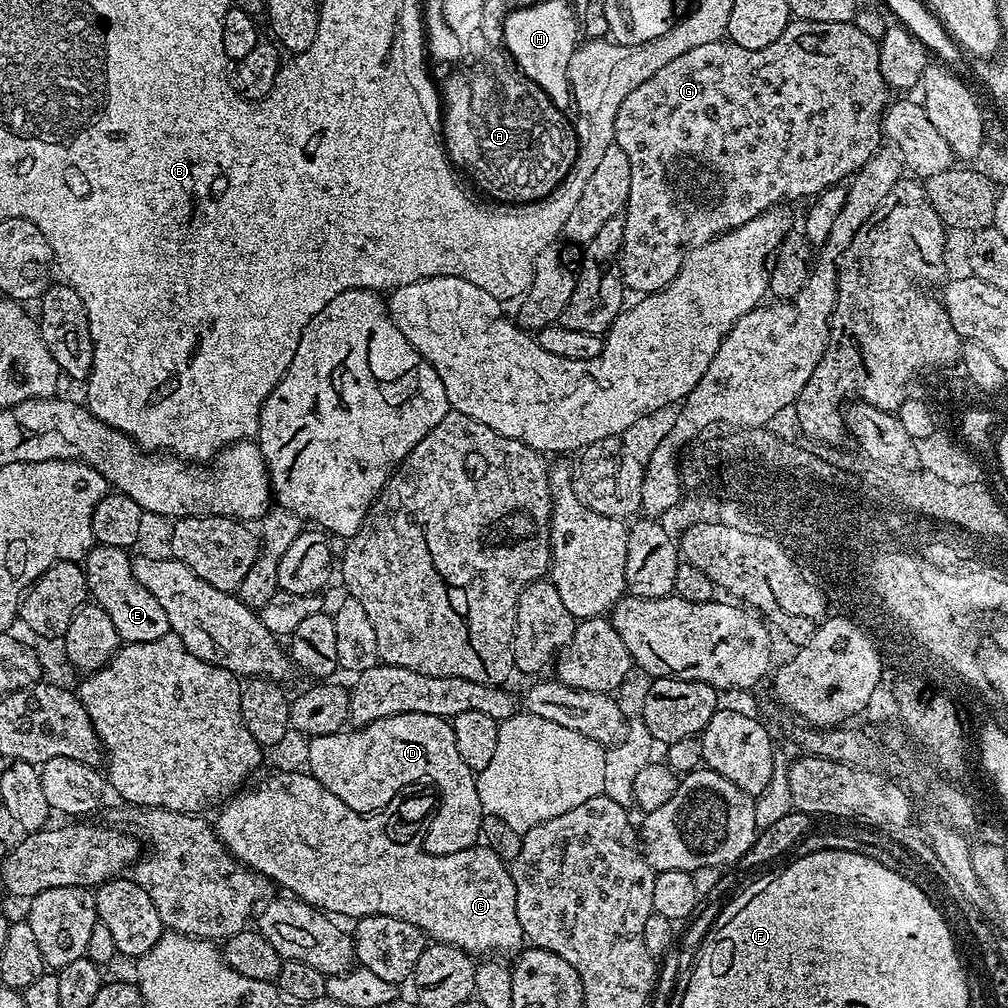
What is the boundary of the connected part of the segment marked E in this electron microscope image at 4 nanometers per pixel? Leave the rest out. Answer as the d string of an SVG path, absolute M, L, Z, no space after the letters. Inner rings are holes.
M96 544L84 557L82 567L91 599L110 614L110 622L114 622L114 630L118 630L121 641L129 644L154 642L154 638L169 635L166 610L162 610L158 598L154 598L138 578L134 578L132 556L125 549Z

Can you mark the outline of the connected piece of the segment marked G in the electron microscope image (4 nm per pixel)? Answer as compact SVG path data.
M793 19L786 30L782 30L782 34L778 34L778 38L774 38L774 42L770 42L770 46L762 50L746 50L727 38L706 42L706 46L694 46L694 50L686 50L686 54L678 54L678 58L662 66L662 70L658 70L654 78L646 78L642 86L634 86L634 90L626 94L622 106L618 106L618 118L614 118L614 142L630 161L630 198L622 213L622 270L625 289L632 291L633 288L636 294L661 291L680 273L684 260L692 252L698 251L724 232L741 228L746 222L784 202L780 200L796 200L799 196L815 198L819 192L837 187L841 182L855 176L856 171L876 155L882 144L882 121L884 110L890 103L890 89L882 76L878 62L879 53L877 41L865 34L856 22L810 22Z

